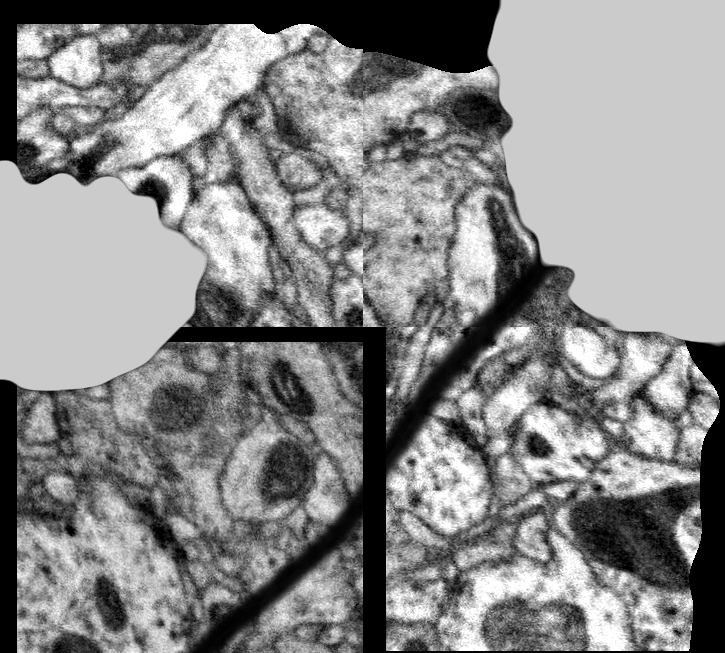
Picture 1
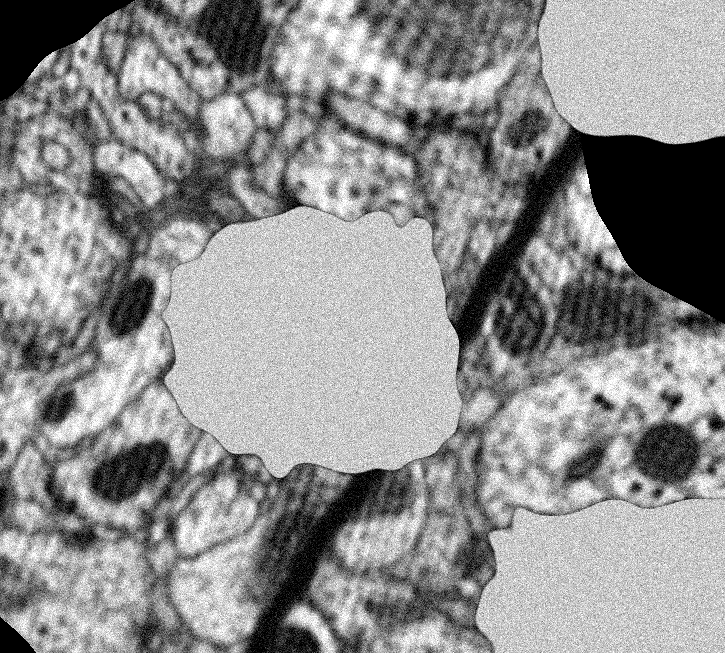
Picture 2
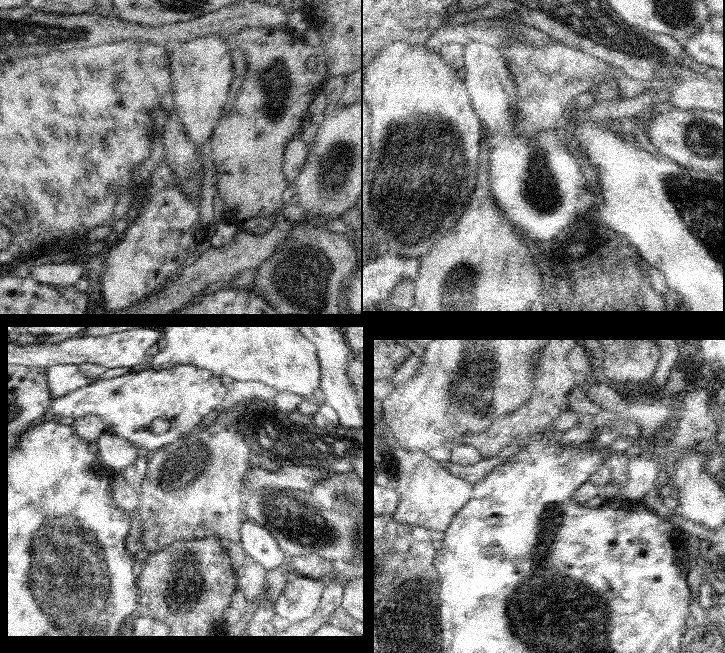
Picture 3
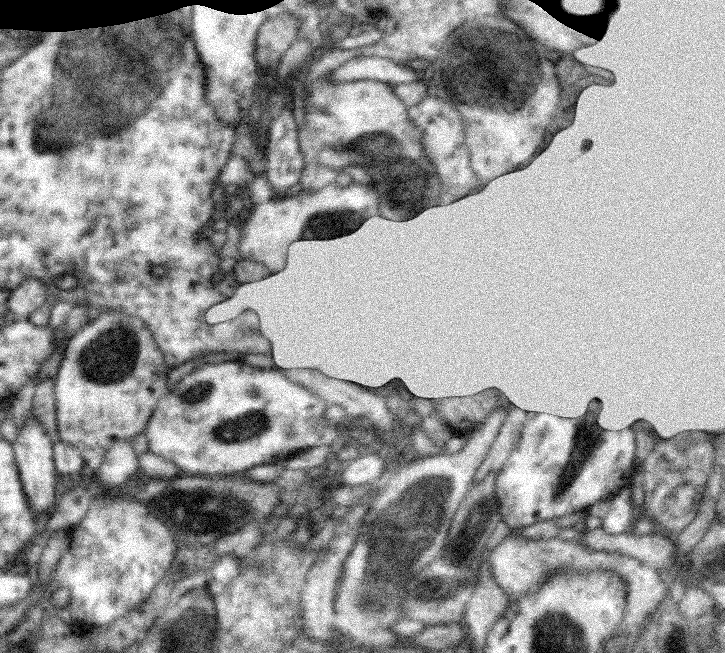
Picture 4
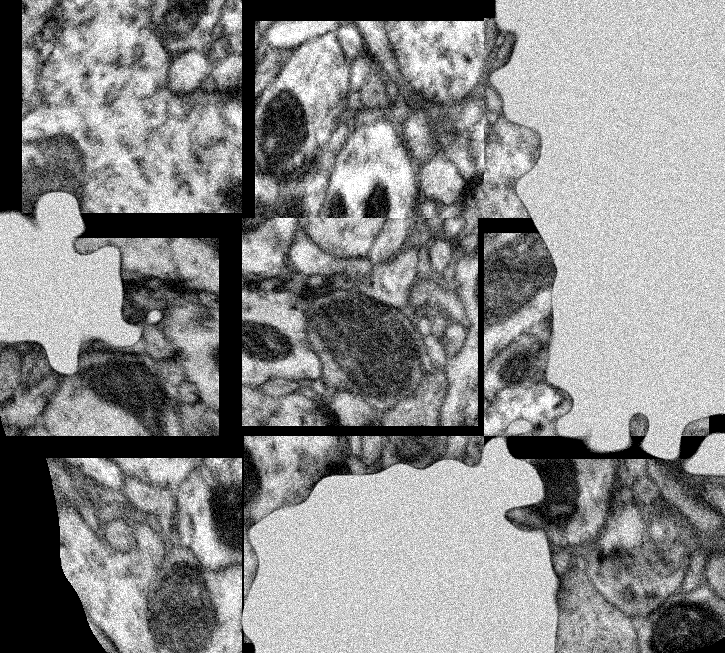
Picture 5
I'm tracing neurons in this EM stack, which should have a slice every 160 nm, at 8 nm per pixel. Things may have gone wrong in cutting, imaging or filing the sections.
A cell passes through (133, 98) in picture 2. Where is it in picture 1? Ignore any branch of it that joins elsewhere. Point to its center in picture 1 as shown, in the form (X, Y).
(675, 390)

